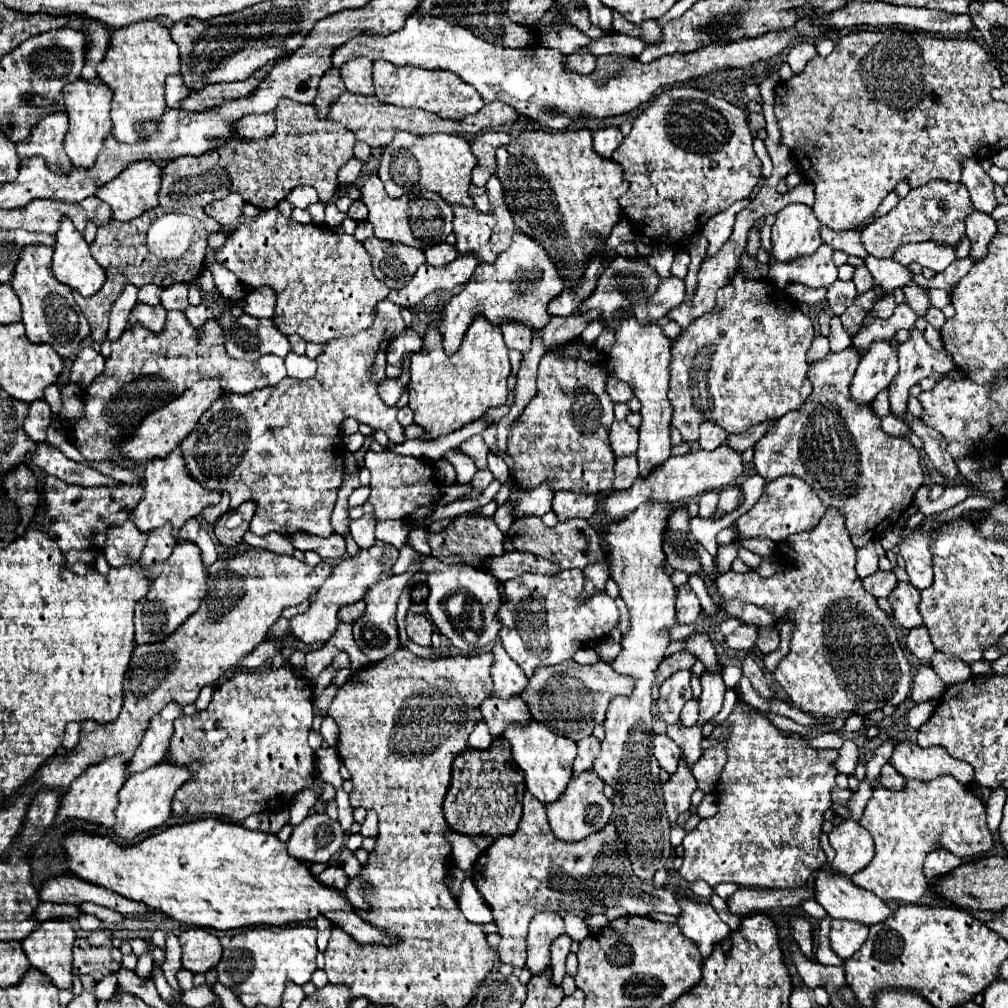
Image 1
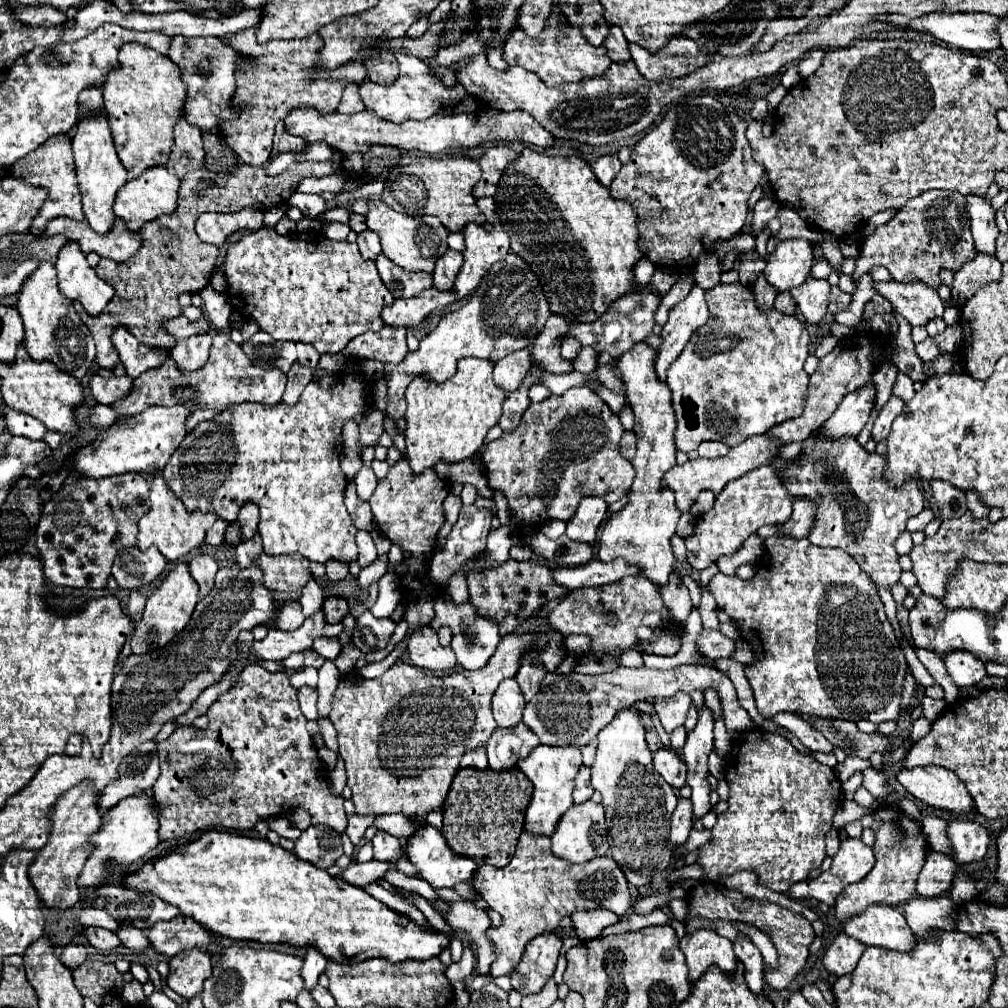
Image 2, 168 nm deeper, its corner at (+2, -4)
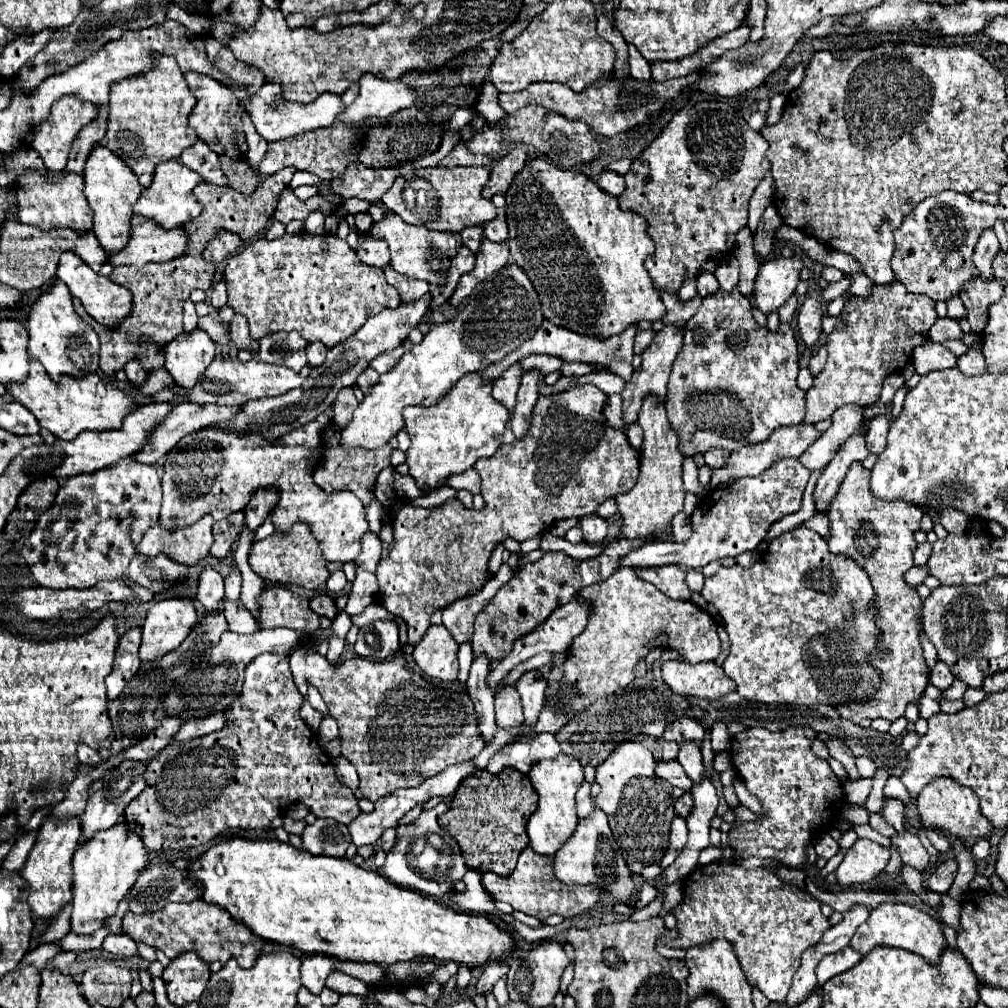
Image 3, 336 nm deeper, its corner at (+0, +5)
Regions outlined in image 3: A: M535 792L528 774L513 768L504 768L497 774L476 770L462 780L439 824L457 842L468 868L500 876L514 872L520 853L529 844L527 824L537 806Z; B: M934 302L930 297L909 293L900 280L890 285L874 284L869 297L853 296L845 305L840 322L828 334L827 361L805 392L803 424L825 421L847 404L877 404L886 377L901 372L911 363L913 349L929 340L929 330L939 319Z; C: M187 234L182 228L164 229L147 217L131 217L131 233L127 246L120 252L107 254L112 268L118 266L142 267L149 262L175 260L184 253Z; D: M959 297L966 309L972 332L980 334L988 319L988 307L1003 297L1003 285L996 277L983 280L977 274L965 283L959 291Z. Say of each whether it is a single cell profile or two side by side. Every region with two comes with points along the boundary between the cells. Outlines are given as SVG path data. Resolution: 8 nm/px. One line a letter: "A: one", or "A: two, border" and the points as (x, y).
A: one
B: one
C: one
D: one

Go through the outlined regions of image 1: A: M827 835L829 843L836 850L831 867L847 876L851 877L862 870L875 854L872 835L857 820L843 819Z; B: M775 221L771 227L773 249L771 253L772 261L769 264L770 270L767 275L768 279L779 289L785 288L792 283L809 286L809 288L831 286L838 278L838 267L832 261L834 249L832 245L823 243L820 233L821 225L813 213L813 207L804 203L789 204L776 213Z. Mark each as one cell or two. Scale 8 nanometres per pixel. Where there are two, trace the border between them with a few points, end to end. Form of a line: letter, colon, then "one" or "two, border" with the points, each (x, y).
A: one
B: two, border (822, 242), (808, 255), (798, 256), (785, 261), (772, 260)

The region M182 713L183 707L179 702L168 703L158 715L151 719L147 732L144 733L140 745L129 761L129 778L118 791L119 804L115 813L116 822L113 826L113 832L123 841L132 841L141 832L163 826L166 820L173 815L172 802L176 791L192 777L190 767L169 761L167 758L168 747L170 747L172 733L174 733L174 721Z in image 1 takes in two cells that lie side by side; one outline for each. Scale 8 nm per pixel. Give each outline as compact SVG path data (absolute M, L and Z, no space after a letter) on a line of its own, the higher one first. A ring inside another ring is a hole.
M170 702L151 719L147 732L144 733L140 745L129 761L129 775L147 770L167 757L174 733L174 721L182 713L183 707L179 702Z
M167 757L147 770L129 775L122 789L118 791L119 804L116 808L113 832L123 841L129 842L141 832L163 826L173 815L172 802L176 791L191 777L190 767L169 761Z

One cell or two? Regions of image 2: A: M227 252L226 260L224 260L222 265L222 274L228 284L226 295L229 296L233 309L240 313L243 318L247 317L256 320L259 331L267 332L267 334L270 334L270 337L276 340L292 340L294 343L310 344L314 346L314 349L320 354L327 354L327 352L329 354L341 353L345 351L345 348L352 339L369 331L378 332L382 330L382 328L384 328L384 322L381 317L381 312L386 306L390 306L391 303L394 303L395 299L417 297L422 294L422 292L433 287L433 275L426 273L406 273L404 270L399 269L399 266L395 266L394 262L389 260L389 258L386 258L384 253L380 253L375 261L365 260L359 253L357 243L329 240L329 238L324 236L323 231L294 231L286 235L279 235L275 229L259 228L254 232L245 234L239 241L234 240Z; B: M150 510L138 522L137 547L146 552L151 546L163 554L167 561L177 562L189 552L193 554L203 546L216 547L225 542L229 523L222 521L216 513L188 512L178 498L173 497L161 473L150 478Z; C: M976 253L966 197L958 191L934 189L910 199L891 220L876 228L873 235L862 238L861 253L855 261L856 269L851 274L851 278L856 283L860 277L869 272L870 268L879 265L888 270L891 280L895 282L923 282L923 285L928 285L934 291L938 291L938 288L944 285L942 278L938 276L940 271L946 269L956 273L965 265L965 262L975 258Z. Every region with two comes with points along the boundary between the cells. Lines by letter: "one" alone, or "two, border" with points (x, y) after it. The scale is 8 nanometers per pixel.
A: two, border (375, 261), (375, 267), (381, 277), (381, 281), (395, 298)
B: two, border (218, 517), (205, 533), (205, 545)
C: one

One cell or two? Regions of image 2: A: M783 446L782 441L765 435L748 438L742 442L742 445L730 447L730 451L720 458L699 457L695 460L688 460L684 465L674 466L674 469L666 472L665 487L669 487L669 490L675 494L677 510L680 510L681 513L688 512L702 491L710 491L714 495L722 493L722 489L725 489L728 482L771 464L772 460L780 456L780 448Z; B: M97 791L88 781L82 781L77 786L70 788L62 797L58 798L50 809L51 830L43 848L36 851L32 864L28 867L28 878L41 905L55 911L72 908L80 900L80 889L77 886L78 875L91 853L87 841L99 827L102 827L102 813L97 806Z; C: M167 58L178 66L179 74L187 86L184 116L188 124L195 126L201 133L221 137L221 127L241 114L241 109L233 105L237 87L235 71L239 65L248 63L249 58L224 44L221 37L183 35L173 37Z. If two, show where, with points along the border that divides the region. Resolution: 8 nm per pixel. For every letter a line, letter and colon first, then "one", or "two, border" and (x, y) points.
A: one
B: one
C: one

